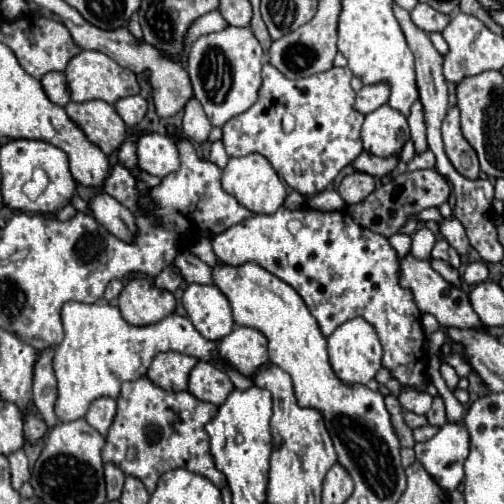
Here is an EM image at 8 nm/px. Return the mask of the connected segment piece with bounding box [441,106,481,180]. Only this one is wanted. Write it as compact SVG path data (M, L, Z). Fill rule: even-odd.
M453 106L445 120L443 120L443 142L445 142L445 152L451 160L451 164L455 166L455 170L469 178L469 180L477 180L479 178L479 160L477 160L477 152L471 148L471 144L465 140L465 136L461 134L459 128L459 108Z

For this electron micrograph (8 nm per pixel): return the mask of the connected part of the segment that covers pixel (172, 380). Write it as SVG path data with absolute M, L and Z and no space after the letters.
M163 352L155 356L151 368L147 370L147 378L167 392L183 392L187 390L189 374L197 362L199 360L195 356Z

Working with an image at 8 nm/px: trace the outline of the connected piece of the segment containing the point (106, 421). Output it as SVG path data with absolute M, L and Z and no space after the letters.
M97 398L97 400L89 406L89 410L87 410L87 414L85 414L85 420L87 420L97 432L101 432L103 436L107 434L107 430L109 430L109 426L111 426L113 418L115 418L115 400L113 400L113 398Z

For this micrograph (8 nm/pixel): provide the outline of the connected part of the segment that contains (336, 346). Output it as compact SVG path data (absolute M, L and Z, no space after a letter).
M351 318L345 324L341 324L329 338L329 362L333 372L337 374L337 378L349 386L353 384L367 384L371 378L375 378L375 374L381 368L381 342L373 330L373 326L369 322L365 322L363 318Z

